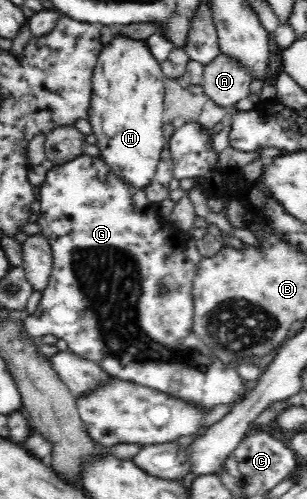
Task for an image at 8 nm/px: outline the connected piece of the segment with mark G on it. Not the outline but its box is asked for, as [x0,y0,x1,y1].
[22,153,252,414]

